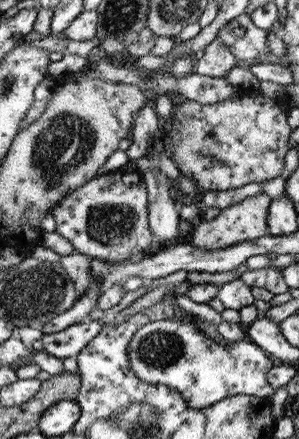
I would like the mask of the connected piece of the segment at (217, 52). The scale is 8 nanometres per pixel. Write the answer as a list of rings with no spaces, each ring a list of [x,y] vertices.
[[[214,37],[202,48],[202,51],[200,58],[194,60],[193,72],[197,75],[224,78],[224,74],[234,68],[234,64],[236,64],[235,56],[218,37]]]

